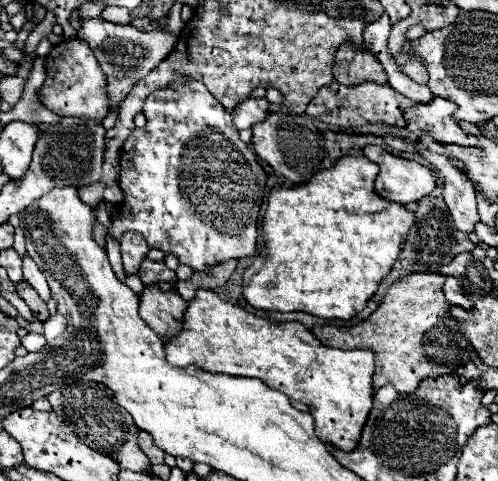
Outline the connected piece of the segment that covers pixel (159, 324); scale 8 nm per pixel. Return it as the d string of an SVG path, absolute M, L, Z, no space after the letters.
M147 286L141 296L139 314L157 336L171 338L177 336L183 328L185 308L187 302L177 296L175 290L161 292L157 286Z

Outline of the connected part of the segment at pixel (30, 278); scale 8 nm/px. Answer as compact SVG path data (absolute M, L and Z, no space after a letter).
M25 254L23 256L23 278L39 292L39 296L47 302L49 298L51 298L51 292L49 292L49 286L47 286L47 280L45 280L45 276L43 276L43 272L37 268L37 264Z

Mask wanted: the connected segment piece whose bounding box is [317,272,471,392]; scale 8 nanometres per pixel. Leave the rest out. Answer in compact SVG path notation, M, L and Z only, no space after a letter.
M429 272L409 274L389 288L389 292L383 298L383 302L379 304L379 308L367 320L363 320L355 326L343 326L343 328L323 326L317 330L317 338L321 340L323 346L341 348L341 350L371 348L375 352L375 374L373 374L375 390L385 384L393 384L397 388L397 392L413 392L423 378L449 374L451 370L471 362L469 352L467 352L469 340L465 338L459 324L455 322L455 318L449 312L451 304L443 296L443 282L445 282L445 276L435 274L435 272L433 274L429 274Z

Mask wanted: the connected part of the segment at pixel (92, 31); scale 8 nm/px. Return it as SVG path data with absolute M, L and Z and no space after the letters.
M161 16L155 20L157 26L153 30L139 30L131 24L111 24L101 18L87 18L81 20L81 30L77 36L89 44L93 50L105 78L107 78L107 98L109 98L109 110L117 108L129 94L129 90L143 80L153 68L157 68L175 48L177 34L173 34L167 28L167 16Z

